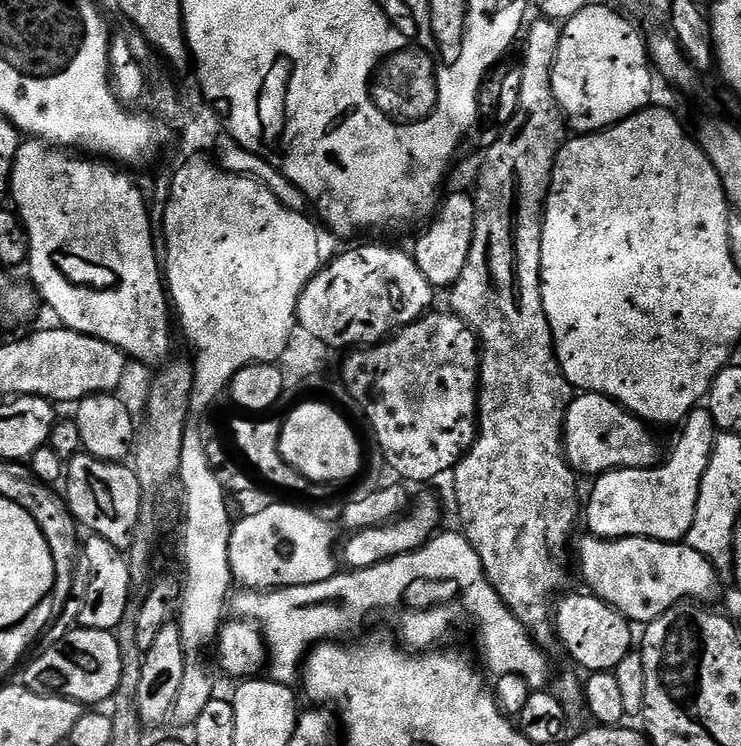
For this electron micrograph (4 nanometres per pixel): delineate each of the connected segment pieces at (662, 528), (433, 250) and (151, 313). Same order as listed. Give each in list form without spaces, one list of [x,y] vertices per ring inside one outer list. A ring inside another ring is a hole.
[[[697,406],[683,421],[680,430],[682,432],[668,462],[666,460],[654,468],[616,468],[614,471],[601,473],[595,479],[593,483],[595,486],[584,506],[584,522],[587,522],[587,531],[591,535],[606,540],[648,537],[651,540],[672,543],[679,543],[685,539],[692,522],[694,522],[700,482],[702,482],[702,476],[706,473],[708,464],[710,464],[718,429],[707,407]]]
[[[452,192],[446,196],[435,215],[427,221],[428,229],[417,238],[416,249],[411,249],[410,252],[416,260],[418,270],[426,274],[426,282],[430,282],[436,290],[451,289],[458,278],[462,278],[462,270],[466,270],[466,258],[470,258],[470,246],[474,242],[475,199],[464,192]]]
[[[28,138],[21,143],[18,154],[12,163],[10,200],[11,203],[16,203],[14,211],[20,217],[20,221],[24,223],[24,233],[28,236],[26,269],[28,268],[29,274],[32,275],[31,287],[35,289],[43,303],[45,300],[52,307],[53,314],[60,319],[57,321],[63,327],[75,332],[90,334],[102,342],[110,342],[133,361],[141,360],[144,364],[156,366],[169,359],[170,353],[168,351],[172,348],[172,324],[174,328],[174,320],[170,315],[170,297],[166,291],[166,280],[162,275],[162,266],[158,262],[158,258],[155,257],[154,242],[151,238],[151,222],[148,217],[149,201],[146,199],[145,193],[144,196],[140,193],[139,186],[126,173],[119,172],[119,170],[124,171],[107,159],[73,154],[71,151],[45,144],[42,140]]]

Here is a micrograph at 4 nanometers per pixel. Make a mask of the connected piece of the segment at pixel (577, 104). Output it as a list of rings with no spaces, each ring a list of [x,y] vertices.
[[[589,2],[585,8],[578,10],[578,14],[574,14],[574,18],[563,21],[560,29],[560,41],[558,42],[558,54],[554,58],[554,66],[552,67],[552,89],[554,90],[556,105],[560,107],[561,113],[566,117],[567,127],[573,133],[591,134],[593,132],[603,132],[605,128],[613,128],[614,125],[622,123],[628,116],[633,116],[636,112],[643,112],[645,108],[653,103],[652,72],[654,76],[654,65],[648,55],[648,45],[645,37],[642,32],[640,36],[639,30],[622,13],[615,12],[614,9],[607,8],[604,4]]]

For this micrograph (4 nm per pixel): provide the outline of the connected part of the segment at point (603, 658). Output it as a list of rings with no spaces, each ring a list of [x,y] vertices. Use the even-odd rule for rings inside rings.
[[[563,596],[554,604],[554,627],[559,643],[564,643],[569,658],[578,667],[585,668],[585,673],[588,674],[615,672],[618,662],[622,662],[622,658],[626,658],[626,654],[633,651],[633,625],[622,613],[597,596]]]

